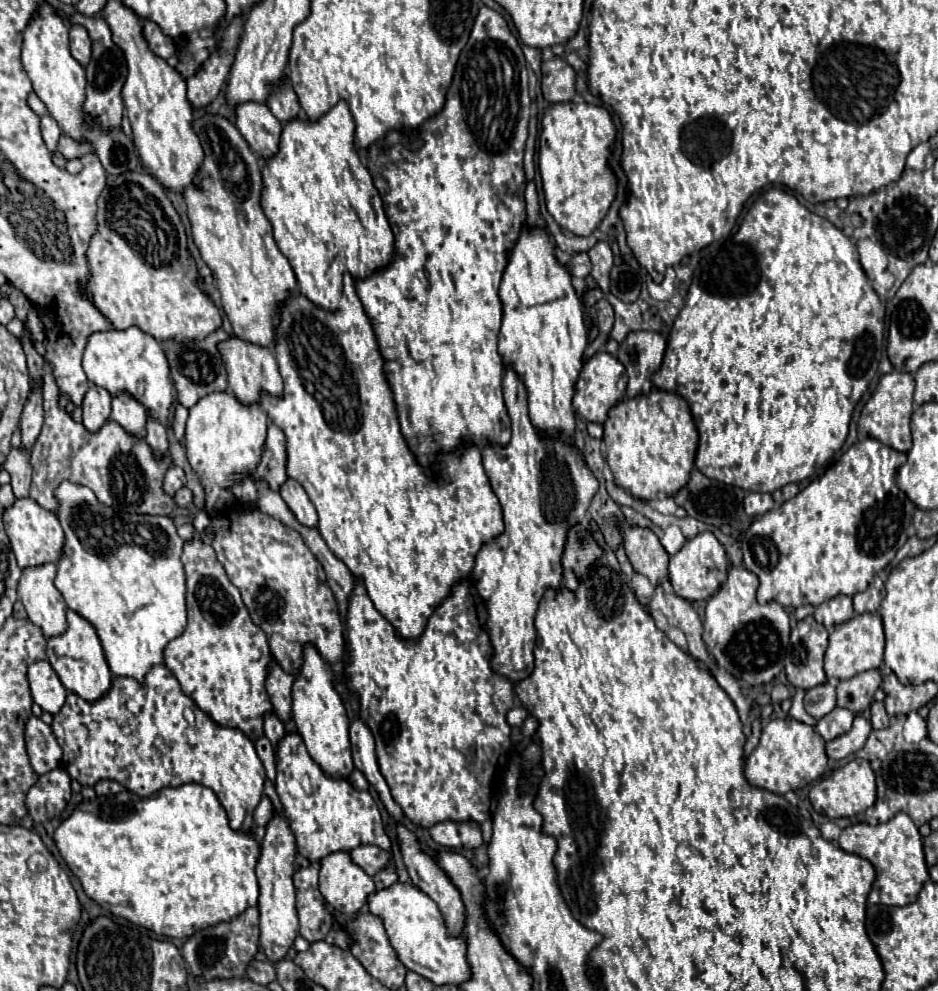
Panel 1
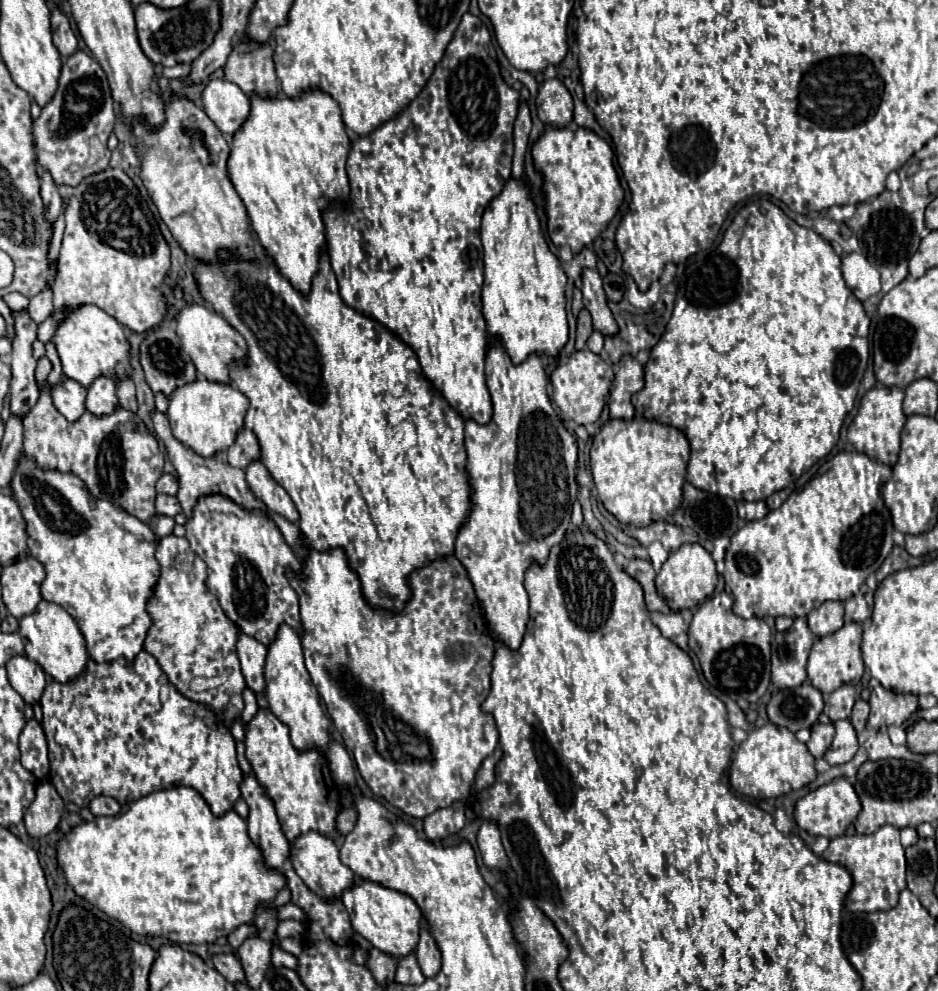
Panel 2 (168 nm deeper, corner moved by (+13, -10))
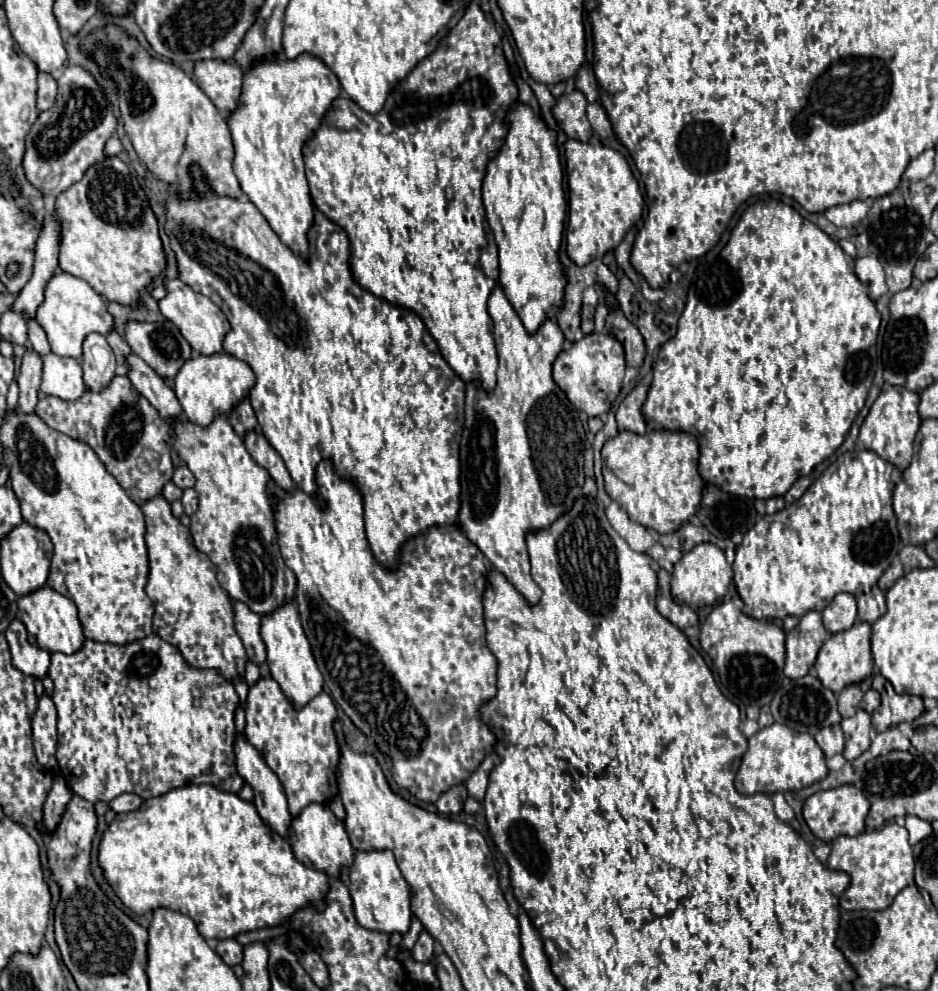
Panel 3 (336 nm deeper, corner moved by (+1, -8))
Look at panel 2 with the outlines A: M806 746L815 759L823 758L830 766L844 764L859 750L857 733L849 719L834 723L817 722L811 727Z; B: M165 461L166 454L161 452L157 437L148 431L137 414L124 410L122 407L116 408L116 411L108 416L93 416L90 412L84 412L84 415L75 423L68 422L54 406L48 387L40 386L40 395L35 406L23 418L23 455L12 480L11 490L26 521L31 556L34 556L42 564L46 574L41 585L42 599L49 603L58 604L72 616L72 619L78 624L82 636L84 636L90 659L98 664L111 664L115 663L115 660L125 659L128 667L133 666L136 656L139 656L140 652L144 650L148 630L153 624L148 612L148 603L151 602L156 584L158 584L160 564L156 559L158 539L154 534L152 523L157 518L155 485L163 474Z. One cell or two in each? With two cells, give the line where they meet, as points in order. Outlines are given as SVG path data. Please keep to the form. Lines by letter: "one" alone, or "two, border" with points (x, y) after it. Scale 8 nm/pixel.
A: two, border (834, 723), (832, 741), (825, 750), (823, 757)
B: two, border (22, 455), (43, 470), (74, 474), (94, 498), (105, 499), (141, 521), (151, 524)

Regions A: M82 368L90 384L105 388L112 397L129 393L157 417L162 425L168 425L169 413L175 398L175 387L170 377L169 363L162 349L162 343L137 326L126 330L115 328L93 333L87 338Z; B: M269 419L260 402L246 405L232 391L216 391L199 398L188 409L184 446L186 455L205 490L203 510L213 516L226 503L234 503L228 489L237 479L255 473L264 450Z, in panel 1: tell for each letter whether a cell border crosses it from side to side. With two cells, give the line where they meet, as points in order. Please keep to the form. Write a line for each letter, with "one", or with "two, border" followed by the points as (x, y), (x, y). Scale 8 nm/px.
A: one
B: one

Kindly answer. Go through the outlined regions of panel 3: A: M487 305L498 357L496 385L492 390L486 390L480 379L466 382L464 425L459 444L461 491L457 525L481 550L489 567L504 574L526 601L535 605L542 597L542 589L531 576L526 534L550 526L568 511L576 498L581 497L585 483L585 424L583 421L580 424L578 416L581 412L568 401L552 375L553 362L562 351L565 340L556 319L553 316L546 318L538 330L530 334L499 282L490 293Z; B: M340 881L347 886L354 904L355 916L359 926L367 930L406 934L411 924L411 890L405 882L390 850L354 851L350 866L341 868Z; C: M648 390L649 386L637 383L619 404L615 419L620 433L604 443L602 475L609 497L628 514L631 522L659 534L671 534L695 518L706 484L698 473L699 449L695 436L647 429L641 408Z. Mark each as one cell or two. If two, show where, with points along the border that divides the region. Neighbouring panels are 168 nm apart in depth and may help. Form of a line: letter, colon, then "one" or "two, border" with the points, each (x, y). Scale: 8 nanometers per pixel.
A: one
B: one
C: two, border (648, 430), (642, 434), (626, 429), (620, 431)

